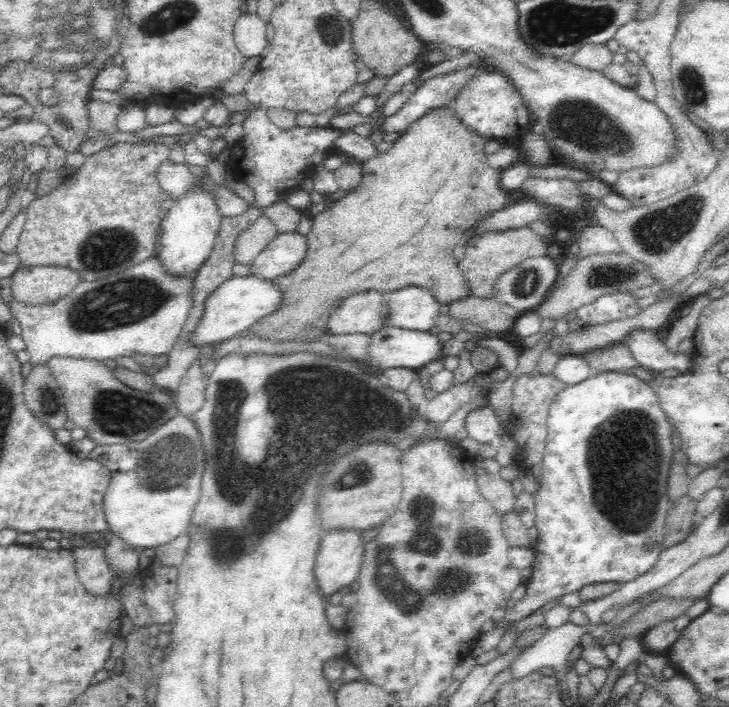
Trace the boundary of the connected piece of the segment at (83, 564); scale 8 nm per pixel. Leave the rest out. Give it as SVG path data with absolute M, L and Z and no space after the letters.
M78 546L71 549L80 583L92 595L106 595L112 590L114 573L106 561L106 549Z

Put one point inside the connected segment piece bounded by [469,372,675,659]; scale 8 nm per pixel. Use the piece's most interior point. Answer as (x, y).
(600, 510)

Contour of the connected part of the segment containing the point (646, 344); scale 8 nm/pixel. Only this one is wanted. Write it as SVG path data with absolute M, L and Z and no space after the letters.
M634 328L628 330L618 342L626 345L632 353L634 363L652 372L668 371L674 374L685 373L693 363L693 355L670 352L665 341L660 339L654 329Z

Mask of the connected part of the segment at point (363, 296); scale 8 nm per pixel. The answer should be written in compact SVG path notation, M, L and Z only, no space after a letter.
M379 290L359 292L343 299L328 318L327 328L332 335L363 332L372 334L380 330L382 307L386 294Z

